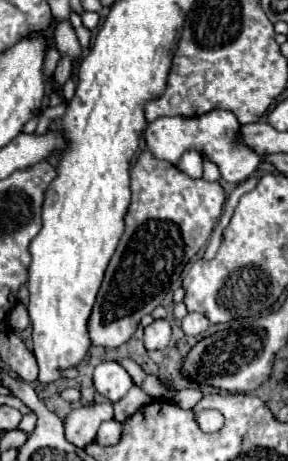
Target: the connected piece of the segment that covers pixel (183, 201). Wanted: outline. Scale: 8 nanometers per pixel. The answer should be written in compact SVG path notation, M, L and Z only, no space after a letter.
M143 150L131 168L131 192L133 198L129 212L125 216L125 232L109 262L101 290L97 294L97 302L93 306L93 314L89 318L89 336L95 346L119 348L121 344L133 338L139 320L145 314L151 314L153 308L163 302L171 282L175 282L181 276L185 264L207 244L211 230L221 218L225 204L225 190L219 182L191 178L177 166L155 158L149 150Z

